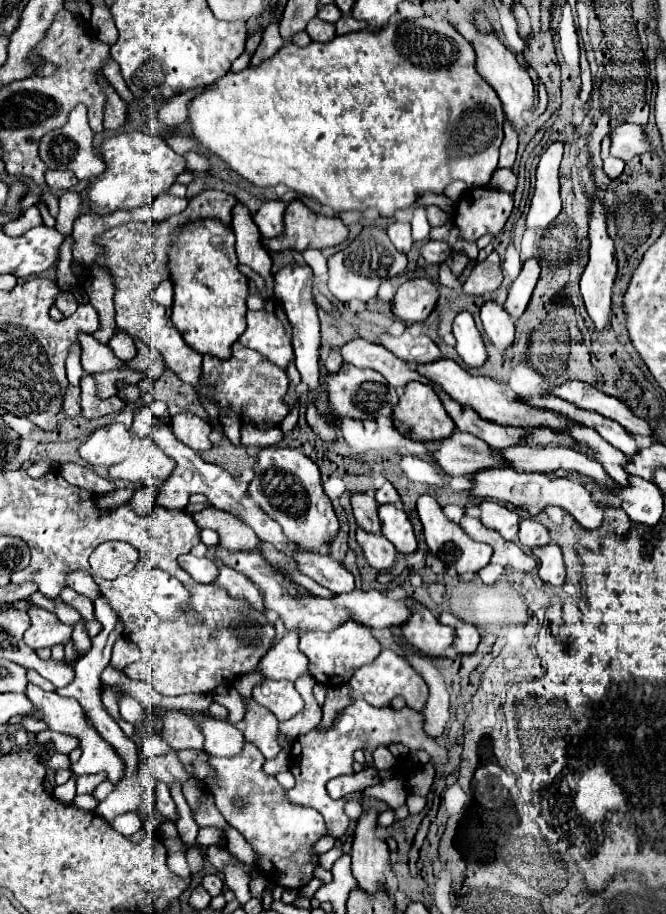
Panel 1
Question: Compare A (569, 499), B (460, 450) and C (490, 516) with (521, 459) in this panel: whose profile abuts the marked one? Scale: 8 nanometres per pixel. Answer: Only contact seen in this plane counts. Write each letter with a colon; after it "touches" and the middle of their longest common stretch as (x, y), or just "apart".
A: touches (528, 471)
B: touches (504, 457)
C: apart

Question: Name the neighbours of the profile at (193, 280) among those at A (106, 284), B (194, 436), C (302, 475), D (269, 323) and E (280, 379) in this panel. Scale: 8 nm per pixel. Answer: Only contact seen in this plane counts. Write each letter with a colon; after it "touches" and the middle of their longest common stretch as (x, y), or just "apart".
A: apart
B: apart
C: apart
D: touches (245, 327)
E: touches (221, 357)

